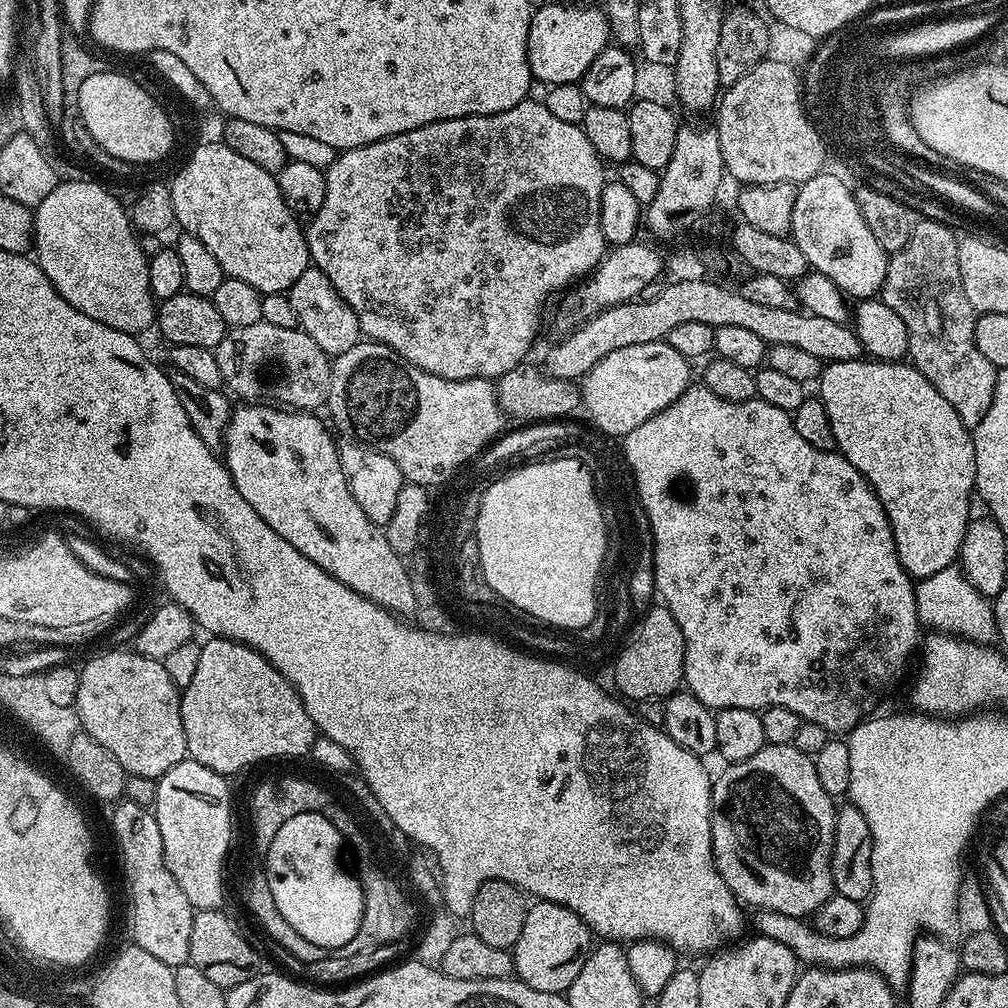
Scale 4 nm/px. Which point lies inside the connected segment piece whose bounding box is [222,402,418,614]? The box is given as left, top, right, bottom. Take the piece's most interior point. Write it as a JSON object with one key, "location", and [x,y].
{"location":[284,462]}

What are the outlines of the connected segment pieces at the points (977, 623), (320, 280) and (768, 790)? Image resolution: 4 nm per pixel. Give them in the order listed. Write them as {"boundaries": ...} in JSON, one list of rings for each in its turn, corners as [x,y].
{"boundaries":[[[[953,566],[946,570],[938,570],[938,574],[927,576],[925,580],[916,584],[916,609],[921,625],[925,629],[937,632],[946,632],[966,640],[977,642],[992,642],[996,640],[996,627],[994,614],[989,597],[984,596],[975,586],[965,578],[959,567]]],[[[309,266],[306,270],[302,270],[298,282],[294,282],[294,286],[288,289],[286,295],[290,306],[294,306],[300,331],[314,338],[315,344],[330,358],[346,354],[350,346],[360,343],[362,333],[358,326],[358,314],[350,310],[342,294],[334,290],[330,278],[326,278],[326,274],[320,268]]],[[[765,744],[762,750],[758,750],[758,754],[754,754],[737,764],[728,764],[725,769],[720,777],[717,775],[713,779],[712,799],[710,801],[712,805],[712,860],[716,864],[718,874],[722,874],[726,886],[730,886],[732,895],[736,897],[737,901],[743,902],[745,905],[747,905],[746,903],[753,904],[753,909],[790,914],[797,918],[811,917],[834,895],[832,887],[832,847],[834,846],[836,813],[838,811],[837,805],[832,805],[835,804],[834,797],[826,794],[826,790],[822,790],[822,782],[818,782],[815,759],[802,754],[802,750],[798,750],[792,744],[786,746]]]]}

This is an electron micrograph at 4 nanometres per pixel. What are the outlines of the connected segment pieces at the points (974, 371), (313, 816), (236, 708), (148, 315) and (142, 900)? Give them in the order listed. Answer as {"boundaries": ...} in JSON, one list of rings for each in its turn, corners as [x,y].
{"boundaries":[[[[917,219],[914,226],[914,234],[910,234],[910,242],[906,242],[906,246],[902,246],[902,250],[891,253],[888,257],[888,269],[886,270],[886,278],[884,285],[879,290],[879,299],[886,302],[886,306],[890,306],[890,310],[894,310],[894,314],[898,314],[898,318],[902,318],[902,322],[906,322],[906,334],[910,334],[910,346],[908,347],[908,356],[913,364],[924,377],[930,381],[931,385],[941,394],[942,398],[946,398],[946,402],[954,407],[955,413],[958,414],[965,426],[969,430],[974,430],[977,424],[986,416],[987,410],[993,404],[994,386],[997,384],[998,370],[993,366],[992,362],[987,361],[982,353],[978,351],[978,342],[974,342],[974,326],[976,325],[977,312],[974,306],[970,306],[970,301],[966,298],[966,290],[962,287],[962,270],[958,270],[958,236],[952,233],[946,225],[940,220],[924,220]]],[[[307,812],[294,814],[294,818],[282,822],[282,827],[268,843],[262,858],[266,878],[269,879],[270,894],[274,894],[274,903],[278,906],[279,913],[306,940],[329,950],[344,947],[358,934],[363,922],[364,889],[361,881],[344,872],[340,865],[340,846],[342,847],[340,834],[324,817],[323,812]]],[[[212,636],[208,638],[208,641],[203,641],[200,644],[198,666],[194,673],[194,679],[191,680],[190,686],[183,688],[180,693],[180,713],[182,714],[182,730],[186,734],[188,756],[225,778],[233,777],[236,771],[251,769],[251,764],[256,764],[259,760],[272,760],[275,756],[307,757],[312,743],[315,742],[318,735],[316,723],[310,718],[310,714],[306,714],[306,706],[302,706],[302,698],[296,693],[296,688],[290,681],[261,652],[237,640],[227,640],[225,636]]],[[[92,178],[85,180],[65,179],[63,182],[57,182],[54,190],[50,190],[50,194],[46,194],[46,198],[42,198],[42,202],[37,204],[34,209],[36,217],[36,239],[34,241],[34,260],[40,265],[41,270],[46,274],[46,278],[50,278],[50,282],[58,290],[58,294],[70,306],[74,306],[74,310],[78,310],[82,314],[86,314],[86,318],[94,318],[94,322],[102,322],[106,326],[110,326],[114,330],[122,330],[126,334],[136,336],[150,329],[156,322],[157,301],[154,299],[150,290],[150,274],[148,273],[148,257],[144,251],[140,249],[140,242],[137,233],[132,227],[132,221],[126,208],[118,203],[112,196],[111,191],[107,187],[105,189],[100,184],[95,184]]],[[[124,798],[112,809],[112,832],[116,835],[116,844],[124,855],[124,876],[128,879],[128,904],[132,909],[128,916],[132,919],[132,940],[135,947],[146,950],[146,954],[154,954],[158,962],[167,968],[176,969],[188,963],[190,954],[190,926],[194,909],[190,898],[182,894],[182,886],[174,882],[174,874],[166,866],[166,858],[162,850],[162,830],[158,830],[156,813],[151,807]]]]}

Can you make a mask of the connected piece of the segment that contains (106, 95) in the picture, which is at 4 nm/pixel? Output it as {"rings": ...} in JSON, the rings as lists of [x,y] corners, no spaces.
{"rings":[[[105,70],[93,74],[82,82],[82,90],[78,90],[78,104],[80,105],[82,122],[86,130],[96,140],[98,146],[116,152],[116,157],[135,159],[135,161],[146,161],[164,153],[168,148],[170,122],[167,120],[165,105],[159,104],[142,85],[120,72]]]}

